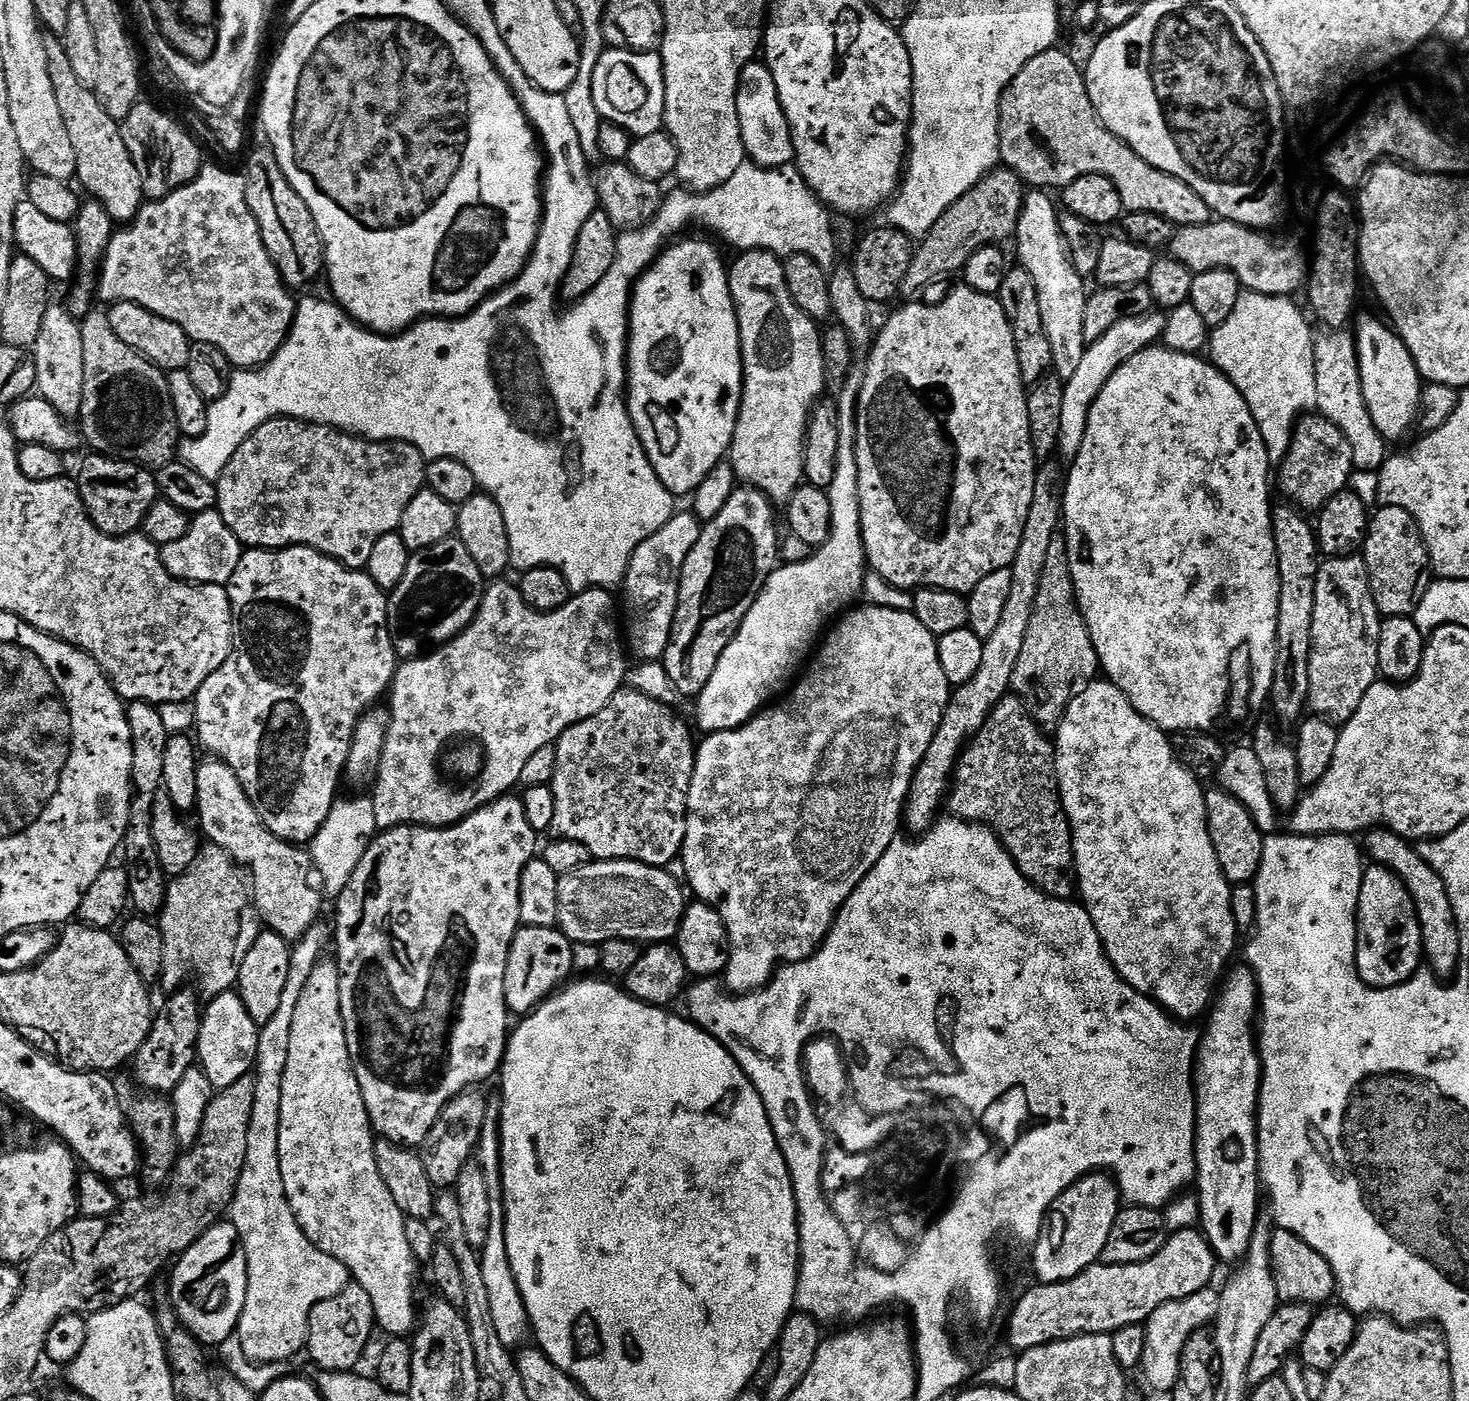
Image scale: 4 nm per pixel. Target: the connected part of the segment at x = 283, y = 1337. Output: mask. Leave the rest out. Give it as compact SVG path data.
M324 922L313 924L301 940L295 941L294 947L291 949L292 957L290 958L290 974L286 978L286 990L282 990L282 998L278 1002L278 1010L274 1010L267 1020L263 1021L260 1028L260 1037L258 1038L258 1054L256 1055L256 1066L254 1075L256 1077L256 1085L254 1086L254 1110L250 1114L250 1134L246 1138L246 1162L242 1170L242 1178L236 1187L236 1193L232 1199L230 1209L230 1223L237 1228L240 1235L242 1246L245 1248L246 1262L248 1263L248 1285L246 1286L246 1304L241 1312L239 1324L236 1327L235 1335L242 1338L242 1350L246 1354L248 1360L252 1360L256 1364L282 1364L291 1361L291 1356L296 1356L305 1351L308 1343L308 1319L314 1310L314 1306L318 1306L318 1302L326 1302L326 1298L334 1298L334 1294L338 1294L350 1282L348 1268L342 1266L342 1262L338 1262L334 1257L326 1255L322 1250L318 1250L310 1242L310 1238L306 1238L306 1234L302 1230L302 1226L298 1226L294 1210L290 1206L290 1202L286 1198L286 1190L282 1182L282 1166L280 1165L280 1151L278 1150L278 1130L280 1129L280 1103L282 1102L282 1074L286 1070L286 1054L290 1054L290 1026L294 1026L294 1010L298 1006L298 1000L302 998L302 990L306 987L306 981L310 979L310 974L314 974L314 966L318 966L321 960L325 959L327 950L334 940L334 932L331 927L328 928Z

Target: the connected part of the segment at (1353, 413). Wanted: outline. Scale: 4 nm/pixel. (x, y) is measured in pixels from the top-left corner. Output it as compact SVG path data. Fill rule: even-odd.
M1328 330L1325 336L1317 335L1314 346L1314 378L1318 378L1319 415L1325 416L1350 442L1352 466L1360 474L1376 474L1386 459L1386 441L1378 434L1370 410L1366 410L1366 398L1362 394L1362 378L1356 353L1356 337L1348 330Z

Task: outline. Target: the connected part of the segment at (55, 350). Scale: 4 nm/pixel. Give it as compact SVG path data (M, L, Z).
M53 303L42 319L41 332L34 345L38 366L36 388L58 414L65 418L79 417L82 406L82 382L84 381L84 351L82 350L81 321L73 316L63 303Z

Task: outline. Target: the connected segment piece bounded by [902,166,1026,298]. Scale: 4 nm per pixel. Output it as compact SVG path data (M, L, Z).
M1003 166L983 176L975 186L966 190L938 222L919 241L913 251L910 270L904 279L903 295L916 298L927 284L935 282L939 276L952 276L963 273L970 258L978 254L978 250L989 246L1003 245L1003 240L1011 241L1016 234L1016 227L1024 209L1026 185L1018 174L1014 174Z

